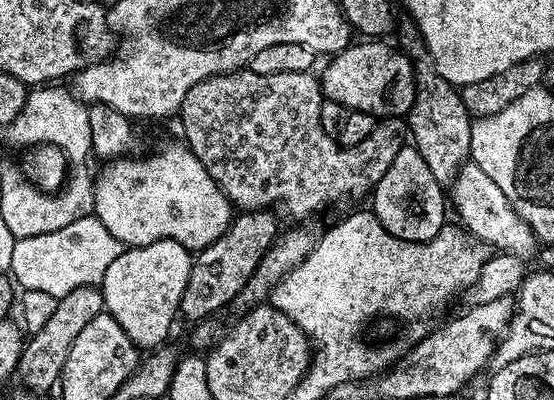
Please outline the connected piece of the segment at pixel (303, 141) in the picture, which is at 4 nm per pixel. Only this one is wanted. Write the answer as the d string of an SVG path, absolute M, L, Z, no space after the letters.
M250 67L237 69L233 73L218 73L209 79L201 79L193 88L188 91L183 100L181 118L183 117L183 133L185 144L188 149L197 155L197 159L213 175L213 179L219 184L219 190L230 199L232 206L239 211L250 211L252 209L265 209L274 211L280 218L288 217L291 223L303 223L310 213L319 213L338 201L347 201L350 197L363 197L372 192L375 184L389 171L393 159L397 159L397 151L405 147L405 121L403 117L384 117L369 131L369 139L361 139L356 145L340 145L336 138L325 133L321 126L321 107L325 98L323 96L322 82L312 73L307 72L285 72L284 74L257 75Z

